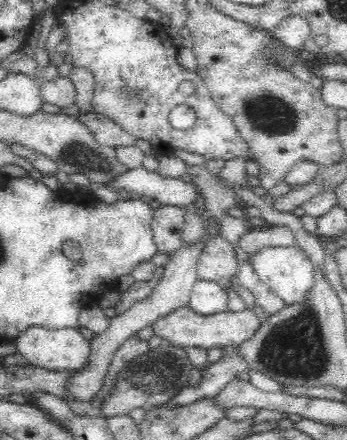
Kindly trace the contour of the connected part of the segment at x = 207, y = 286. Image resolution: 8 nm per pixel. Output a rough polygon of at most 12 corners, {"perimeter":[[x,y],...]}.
{"perimeter":[[198,280],[187,306],[200,315],[227,310],[228,294],[215,281]]}

